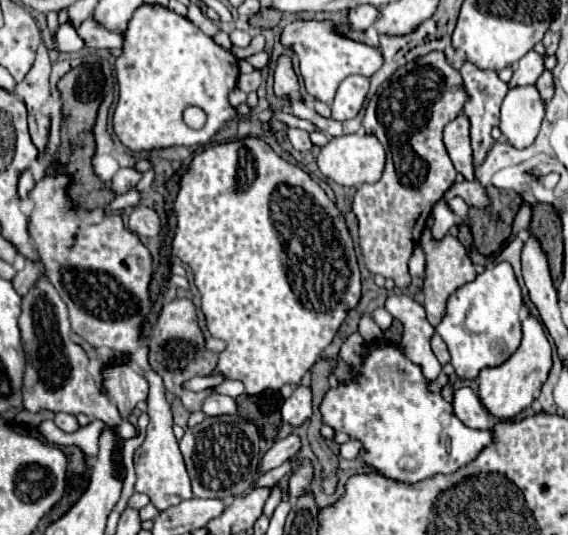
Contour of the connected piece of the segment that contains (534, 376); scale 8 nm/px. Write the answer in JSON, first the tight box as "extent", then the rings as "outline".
{"extent":[478,315,552,419],"outline":[[[528,315],[522,321],[522,333],[522,343],[510,355],[510,359],[506,359],[498,367],[486,367],[478,375],[478,397],[488,413],[498,419],[514,419],[522,409],[530,407],[552,369],[552,347],[544,335],[542,323],[534,315]]]}

